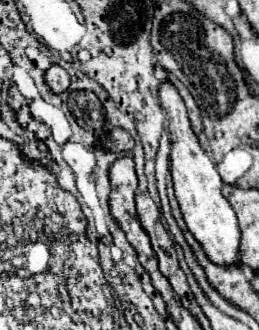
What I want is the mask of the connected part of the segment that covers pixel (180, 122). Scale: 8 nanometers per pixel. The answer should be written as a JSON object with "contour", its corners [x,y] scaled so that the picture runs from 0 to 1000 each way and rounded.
{"contour":[[[656,245],[618,252],[610,306],[649,355],[649,397],[664,421],[656,524],[672,542],[672,579],[680,579],[680,603],[695,615],[710,670],[726,694],[741,700],[741,712],[772,730],[772,742],[788,742],[788,761],[803,767],[803,779],[819,779],[819,791],[834,791],[842,803],[888,803],[896,791],[919,791],[927,694],[919,694],[919,664],[911,664],[903,633],[849,585],[857,542],[834,518],[834,500],[803,476],[803,464],[780,452],[757,403],[741,397],[718,318],[687,270]]]}

